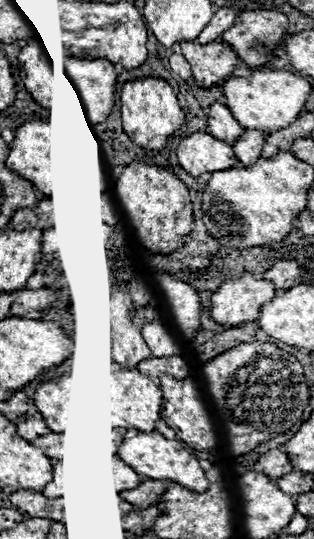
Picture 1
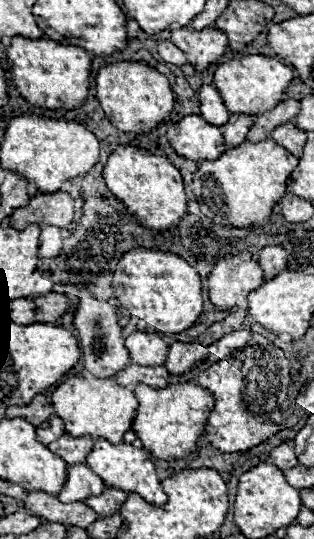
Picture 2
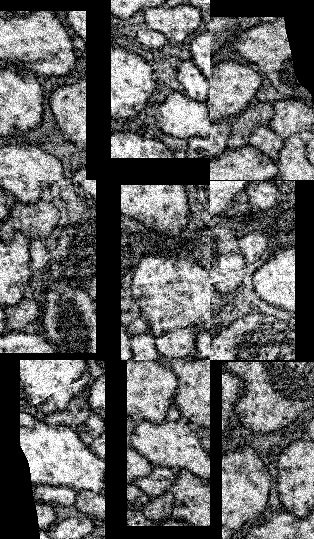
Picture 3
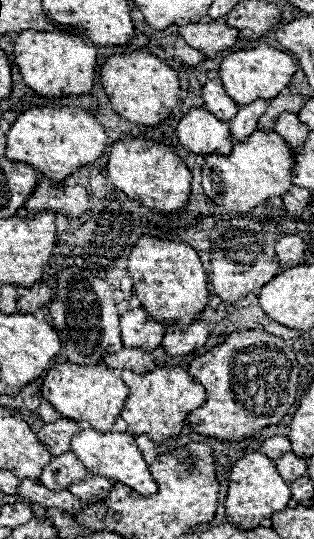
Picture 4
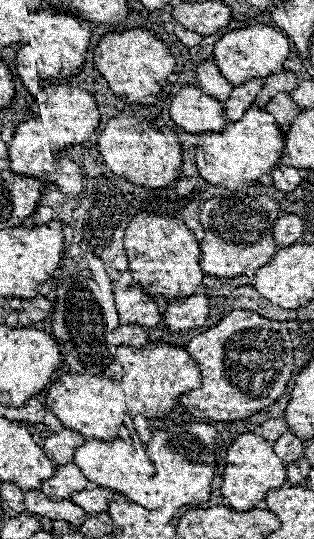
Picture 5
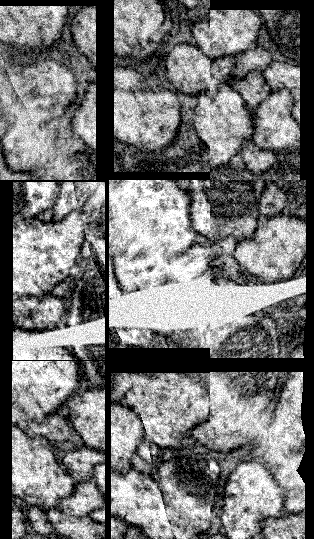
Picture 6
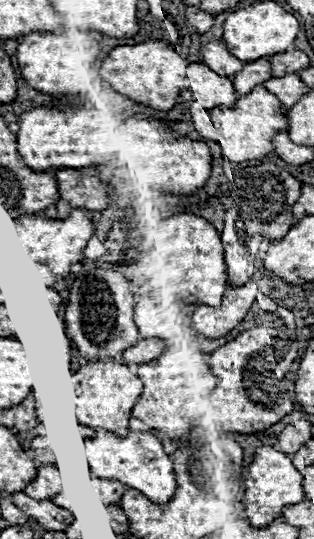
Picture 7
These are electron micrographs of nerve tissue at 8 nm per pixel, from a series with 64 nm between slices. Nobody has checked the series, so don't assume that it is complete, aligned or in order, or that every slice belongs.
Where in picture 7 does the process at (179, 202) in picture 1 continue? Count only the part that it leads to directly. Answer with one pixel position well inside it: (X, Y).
(178, 164)

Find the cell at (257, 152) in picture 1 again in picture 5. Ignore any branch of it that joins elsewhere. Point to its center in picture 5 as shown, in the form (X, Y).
(243, 96)

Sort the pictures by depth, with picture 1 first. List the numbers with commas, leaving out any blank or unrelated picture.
1, 2, 3, 4, 5, 6, 7

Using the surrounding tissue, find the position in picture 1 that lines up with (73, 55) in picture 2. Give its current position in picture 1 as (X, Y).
(98, 63)

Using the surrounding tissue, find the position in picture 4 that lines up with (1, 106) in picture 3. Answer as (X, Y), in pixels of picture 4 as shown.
(56, 75)

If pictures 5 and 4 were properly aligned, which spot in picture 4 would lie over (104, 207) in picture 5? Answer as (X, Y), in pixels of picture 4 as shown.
(108, 223)

